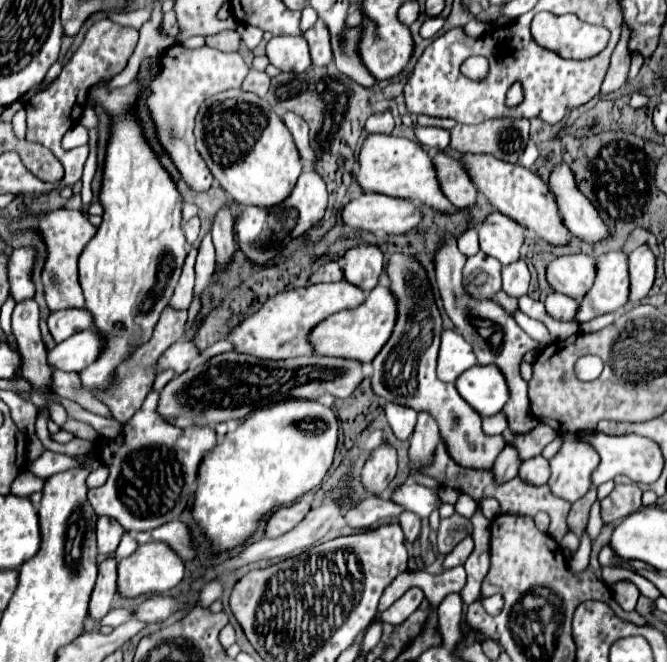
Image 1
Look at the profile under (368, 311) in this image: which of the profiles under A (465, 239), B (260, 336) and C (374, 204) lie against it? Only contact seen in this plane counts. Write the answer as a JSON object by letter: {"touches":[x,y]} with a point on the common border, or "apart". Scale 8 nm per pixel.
{"A":"apart","B":{"touches":[327,318]},"C":"apart"}

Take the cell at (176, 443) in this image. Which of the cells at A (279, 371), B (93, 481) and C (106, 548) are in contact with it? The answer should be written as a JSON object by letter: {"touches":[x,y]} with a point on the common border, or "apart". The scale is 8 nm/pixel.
{"A":{"touches":[176,425]},"B":{"touches":[107,476]},"C":{"touches":[113,519]}}

